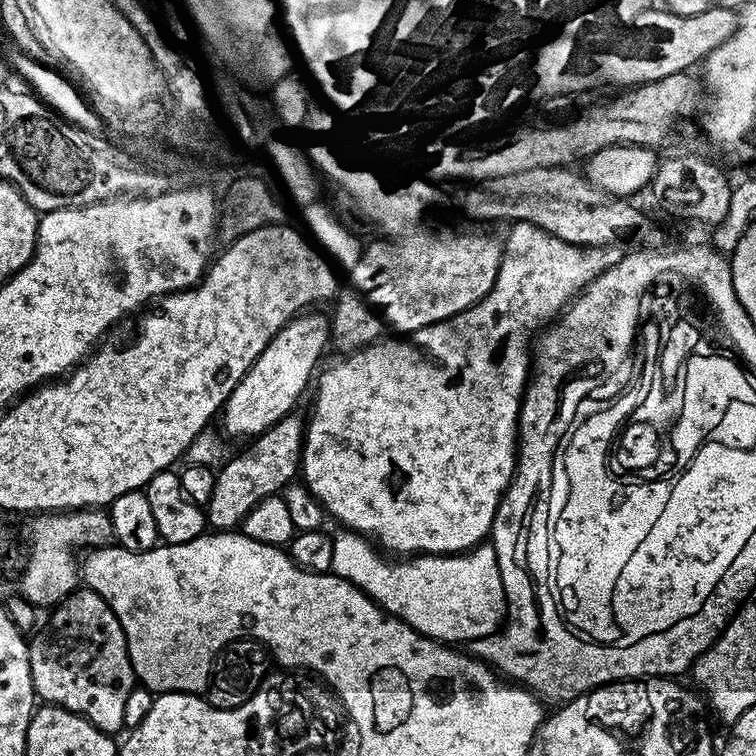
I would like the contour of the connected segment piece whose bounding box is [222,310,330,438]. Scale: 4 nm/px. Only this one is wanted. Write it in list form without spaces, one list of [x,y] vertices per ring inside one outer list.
[[[312,310],[293,317],[293,320],[268,343],[266,350],[262,350],[262,354],[250,366],[242,382],[234,386],[222,409],[225,437],[261,436],[266,429],[274,426],[295,409],[292,407],[299,402],[300,395],[308,388],[308,383],[311,380],[313,383],[314,373],[317,371],[316,363],[319,362],[324,347],[330,344],[329,317],[319,316],[316,312],[319,311]]]

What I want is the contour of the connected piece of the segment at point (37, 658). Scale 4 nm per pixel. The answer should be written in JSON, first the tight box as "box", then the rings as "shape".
{"box":[28,590,138,734],"shape":[[[76,590],[65,596],[51,609],[52,617],[49,618],[48,625],[42,630],[40,628],[28,640],[32,685],[44,704],[56,704],[60,708],[76,712],[79,716],[85,716],[98,730],[116,734],[116,731],[124,728],[126,698],[130,698],[130,690],[137,687],[138,681],[130,662],[128,639],[114,610],[110,610],[108,603],[98,593],[83,591]]]}

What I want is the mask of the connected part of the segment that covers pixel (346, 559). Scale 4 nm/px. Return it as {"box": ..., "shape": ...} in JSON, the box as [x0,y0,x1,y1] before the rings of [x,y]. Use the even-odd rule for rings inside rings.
{"box":[331,526,508,646],"shape":[[[343,526],[337,527],[337,532],[331,533],[332,545],[334,546],[334,562],[332,563],[332,572],[335,575],[340,576],[343,580],[349,580],[355,588],[360,588],[364,591],[364,594],[374,601],[375,604],[379,604],[389,616],[396,616],[403,624],[408,624],[414,629],[415,632],[419,632],[421,636],[428,636],[437,642],[447,642],[452,646],[460,646],[465,642],[471,642],[473,640],[481,640],[487,636],[494,636],[497,632],[501,631],[502,621],[505,619],[508,611],[508,599],[504,593],[504,587],[502,586],[502,574],[500,573],[500,567],[498,566],[498,558],[496,557],[496,550],[492,547],[491,543],[482,542],[476,546],[472,551],[467,554],[416,554],[411,558],[404,558],[401,564],[395,564],[392,559],[387,555],[381,554],[378,551],[377,545],[373,543],[371,539],[365,538],[358,532],[351,531]]]}

